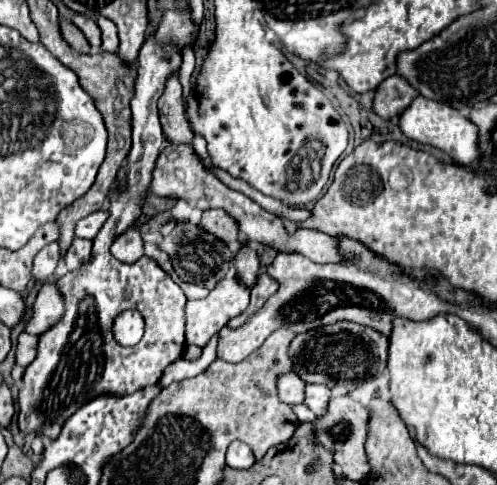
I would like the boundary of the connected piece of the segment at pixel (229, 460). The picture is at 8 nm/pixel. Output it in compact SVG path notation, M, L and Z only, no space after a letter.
M232 442L226 452L226 464L232 468L250 468L254 464L254 454L244 442Z

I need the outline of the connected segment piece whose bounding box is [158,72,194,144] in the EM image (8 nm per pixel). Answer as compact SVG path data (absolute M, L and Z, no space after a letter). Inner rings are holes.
M178 72L172 74L166 82L166 90L158 100L158 110L160 110L160 124L166 142L170 144L190 144L194 134L190 130L190 124L184 114L184 104L182 104L182 86L178 82Z

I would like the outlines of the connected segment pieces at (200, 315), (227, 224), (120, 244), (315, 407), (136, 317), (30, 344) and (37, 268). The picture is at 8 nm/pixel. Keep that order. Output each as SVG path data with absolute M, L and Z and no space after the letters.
M238 276L222 278L204 300L192 300L186 304L186 342L196 346L206 346L212 336L220 332L226 322L248 308L250 302L250 288Z
M206 210L202 214L200 228L208 234L214 234L224 244L238 240L238 228L234 226L234 220L224 210Z
M128 228L124 234L120 234L112 246L110 246L110 252L114 258L126 262L126 264L132 264L136 262L144 250L142 250L142 236L136 228Z
M306 384L304 390L304 404L316 414L322 416L326 410L326 402L330 400L330 388L322 384Z
M124 310L114 328L118 328L114 330L114 339L124 347L135 346L144 334L144 322L138 310Z
M20 334L18 336L18 346L16 346L16 364L26 368L34 354L36 354L36 342L38 342L38 336L30 336L30 334Z
M52 242L52 244L44 246L38 252L38 256L34 258L34 270L32 270L34 278L36 280L48 280L48 278L52 278L56 266L58 266L58 260L60 260L60 248L58 248L58 244Z

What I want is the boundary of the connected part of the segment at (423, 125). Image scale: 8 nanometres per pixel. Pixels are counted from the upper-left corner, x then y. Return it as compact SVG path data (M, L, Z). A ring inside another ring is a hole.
M418 96L400 114L398 126L404 132L404 136L408 136L410 140L440 148L444 154L448 154L458 164L470 164L470 166L480 168L480 158L478 158L478 148L476 148L476 130L474 130L474 124L468 120L471 110L472 106L464 110L454 110L450 106L442 106L440 102Z

